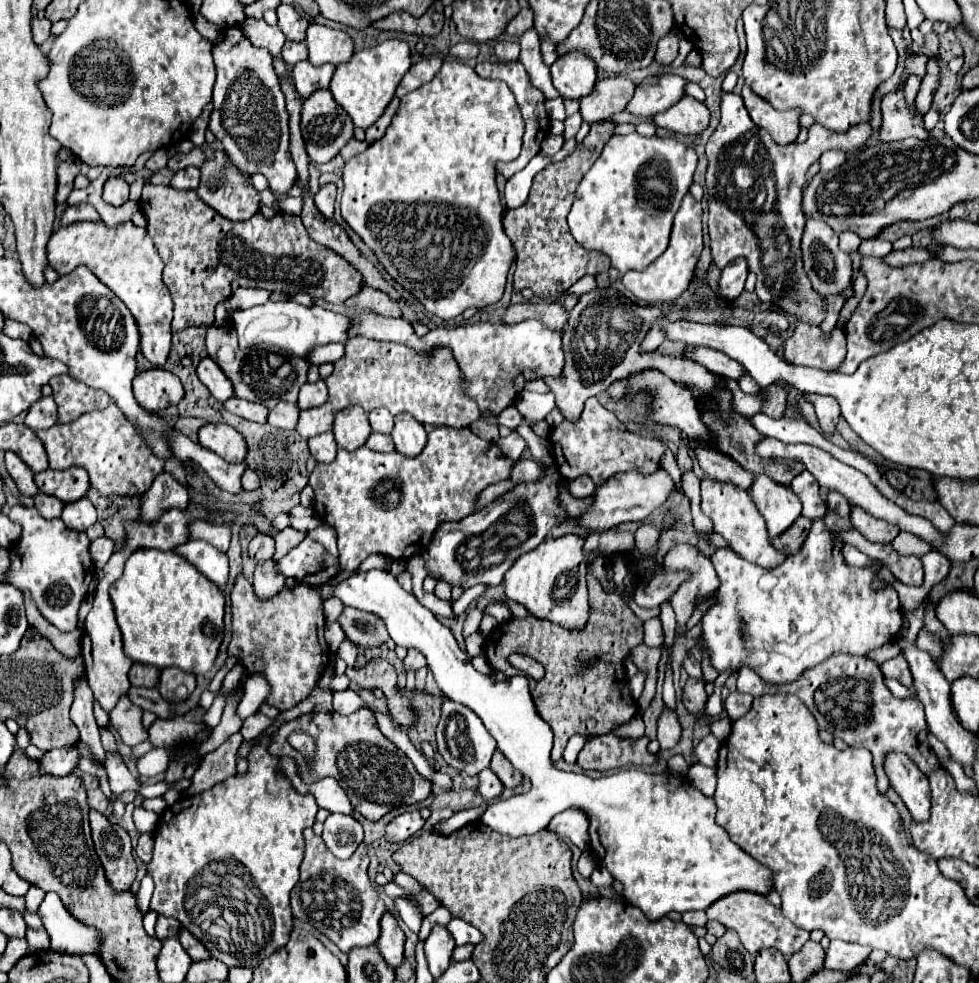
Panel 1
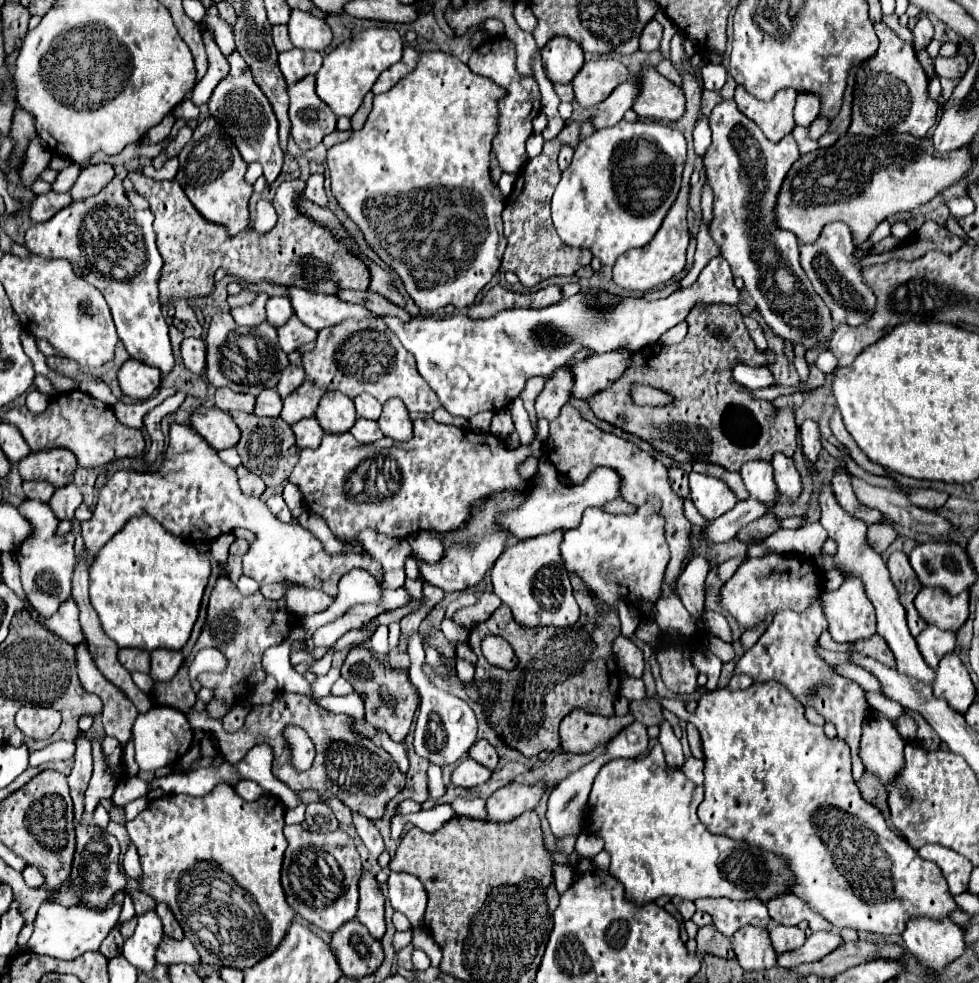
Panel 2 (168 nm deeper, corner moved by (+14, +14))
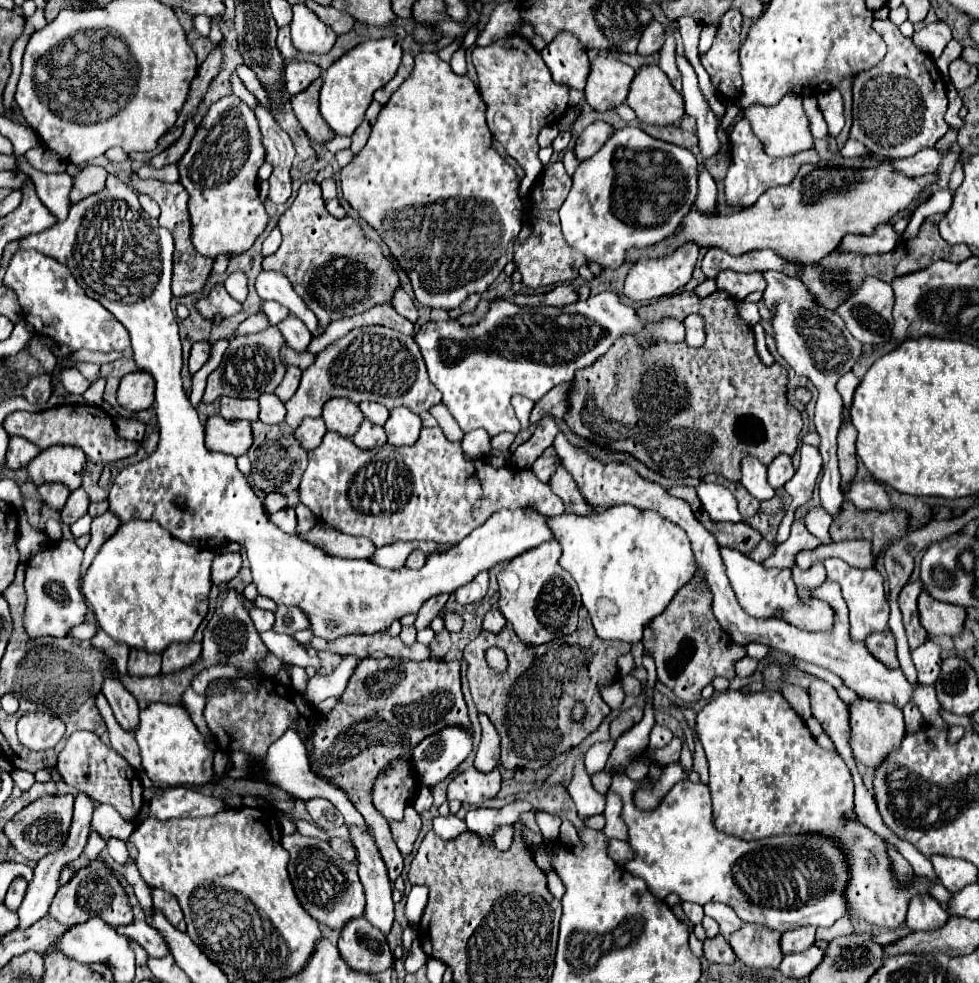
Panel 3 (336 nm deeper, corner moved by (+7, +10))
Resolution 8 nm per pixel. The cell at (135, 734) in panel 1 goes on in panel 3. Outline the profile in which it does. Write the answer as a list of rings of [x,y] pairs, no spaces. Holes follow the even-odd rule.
[[[99,692],[95,696],[95,704],[107,724],[107,732],[109,732],[109,738],[111,738],[111,748],[117,750],[119,754],[123,754],[125,759],[135,770],[141,768],[141,755],[140,749],[135,739],[135,734],[131,730],[125,730],[113,716],[111,712],[111,706],[107,702],[107,698]]]

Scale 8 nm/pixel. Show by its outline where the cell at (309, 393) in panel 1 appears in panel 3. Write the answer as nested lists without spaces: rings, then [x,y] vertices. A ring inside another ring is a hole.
[[[289,366],[285,378],[283,378],[283,382],[277,386],[275,394],[277,394],[283,402],[287,402],[287,400],[291,400],[291,396],[297,392],[299,382],[301,382],[301,370],[299,370],[297,366]]]

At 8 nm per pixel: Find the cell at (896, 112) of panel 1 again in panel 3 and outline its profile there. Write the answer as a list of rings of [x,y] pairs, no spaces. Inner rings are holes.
[[[873,20],[873,28],[885,40],[887,56],[877,66],[859,72],[853,80],[851,138],[863,142],[877,156],[911,158],[923,148],[933,148],[949,130],[945,122],[947,96],[935,92],[939,72],[933,60],[915,48],[911,38],[903,36],[891,20]]]

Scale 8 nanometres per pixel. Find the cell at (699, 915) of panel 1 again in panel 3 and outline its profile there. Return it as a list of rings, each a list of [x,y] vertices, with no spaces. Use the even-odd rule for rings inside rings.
[[[683,902],[683,910],[685,910],[687,918],[691,920],[691,924],[701,924],[701,920],[703,920],[703,906],[699,906],[695,902]]]

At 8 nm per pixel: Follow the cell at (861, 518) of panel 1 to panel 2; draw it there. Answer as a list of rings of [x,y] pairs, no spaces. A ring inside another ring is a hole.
[[[840,466],[836,468],[836,474],[832,478],[832,490],[834,490],[834,496],[838,500],[838,504],[852,516],[860,518],[862,522],[866,522],[868,526],[870,524],[876,524],[876,520],[882,518],[882,514],[878,510],[872,510],[872,508],[866,508],[858,502],[858,498],[854,496],[854,490],[852,490],[852,482],[850,482],[850,472],[846,470],[846,466]]]

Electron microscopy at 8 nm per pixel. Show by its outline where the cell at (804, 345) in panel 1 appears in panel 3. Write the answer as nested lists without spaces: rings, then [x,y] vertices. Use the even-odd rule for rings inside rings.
[[[847,372],[847,374],[843,374],[843,376],[837,380],[837,392],[843,396],[845,406],[851,406],[853,392],[855,392],[855,386],[857,386],[857,384],[859,384],[859,380],[855,378],[853,372]]]

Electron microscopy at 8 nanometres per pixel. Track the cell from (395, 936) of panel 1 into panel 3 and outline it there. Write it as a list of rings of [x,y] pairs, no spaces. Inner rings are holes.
[[[351,828],[351,838],[359,858],[359,878],[367,896],[365,918],[383,934],[389,934],[393,924],[393,884],[387,876],[385,862],[381,860],[371,834],[363,832],[361,828]]]

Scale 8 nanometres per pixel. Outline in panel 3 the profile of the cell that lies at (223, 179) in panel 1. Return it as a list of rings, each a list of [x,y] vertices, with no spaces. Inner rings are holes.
[[[237,96],[217,100],[197,128],[187,154],[179,160],[179,182],[189,192],[193,244],[203,256],[241,254],[267,226],[267,212],[259,200],[257,170],[265,162],[253,110]]]

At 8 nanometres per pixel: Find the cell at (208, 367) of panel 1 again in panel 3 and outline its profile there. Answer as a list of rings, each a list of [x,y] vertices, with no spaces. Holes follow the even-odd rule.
[[[195,342],[191,348],[191,356],[189,356],[189,370],[191,374],[195,374],[207,360],[211,354],[211,344],[209,342]]]

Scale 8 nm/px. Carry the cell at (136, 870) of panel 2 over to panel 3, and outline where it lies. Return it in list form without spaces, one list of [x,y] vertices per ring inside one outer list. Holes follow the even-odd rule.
[[[151,886],[151,898],[153,898],[153,906],[155,906],[157,910],[161,910],[163,916],[165,916],[177,930],[183,932],[183,930],[185,930],[185,922],[183,922],[183,912],[181,912],[177,900],[175,900],[171,894],[167,894],[165,890],[159,890],[159,888],[155,888],[155,886]]]

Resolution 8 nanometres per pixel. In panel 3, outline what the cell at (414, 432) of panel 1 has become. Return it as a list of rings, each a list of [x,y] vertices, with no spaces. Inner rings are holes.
[[[399,406],[391,410],[387,422],[385,422],[385,432],[387,440],[393,446],[411,446],[417,442],[421,430],[421,418],[411,412],[407,406]]]

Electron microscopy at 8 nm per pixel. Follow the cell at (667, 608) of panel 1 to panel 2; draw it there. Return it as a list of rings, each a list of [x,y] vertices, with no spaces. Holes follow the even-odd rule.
[[[664,720],[660,724],[660,744],[662,744],[662,750],[664,750],[664,760],[668,764],[668,768],[672,770],[680,770],[684,766],[684,754],[682,754],[682,744],[680,740],[674,736],[672,732],[672,726]]]

